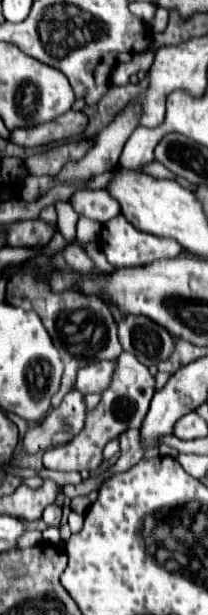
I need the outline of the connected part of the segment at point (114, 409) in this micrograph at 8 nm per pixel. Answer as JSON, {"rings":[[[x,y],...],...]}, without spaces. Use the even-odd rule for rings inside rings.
{"rings":[[[124,352],[122,356],[118,356],[118,366],[116,366],[112,384],[102,394],[100,404],[88,412],[86,426],[70,442],[66,442],[58,448],[46,450],[44,452],[44,468],[48,468],[48,470],[78,470],[78,472],[80,470],[88,470],[88,472],[98,470],[104,462],[102,450],[104,450],[106,442],[116,438],[118,434],[126,432],[128,428],[142,426],[154,392],[156,392],[156,380],[150,374],[150,370],[144,364],[140,364],[132,354]]]}

